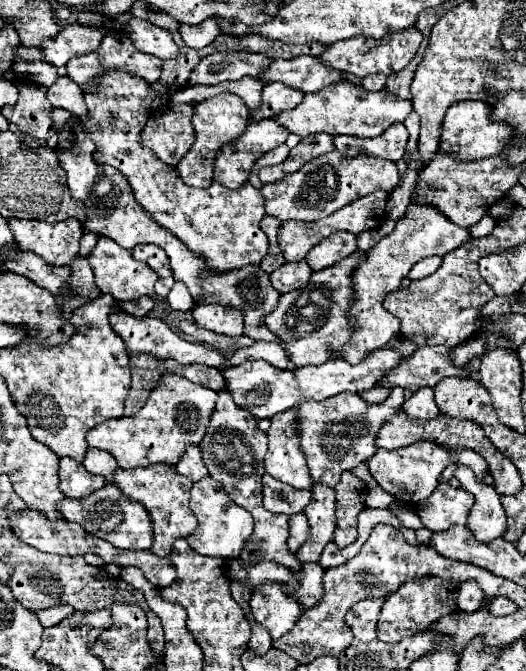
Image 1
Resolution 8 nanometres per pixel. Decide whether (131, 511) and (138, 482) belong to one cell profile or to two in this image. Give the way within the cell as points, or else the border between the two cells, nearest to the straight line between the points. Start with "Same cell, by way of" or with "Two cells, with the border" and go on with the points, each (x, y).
Two cells, with the border (112, 483), (118, 486), (127, 498), (143, 504), (150, 514), (153, 527), (153, 543), (150, 549)

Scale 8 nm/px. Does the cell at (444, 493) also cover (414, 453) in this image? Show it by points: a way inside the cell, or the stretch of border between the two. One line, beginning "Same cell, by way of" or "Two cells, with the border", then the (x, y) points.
Two cells, with the border (415, 506), (431, 496), (440, 482), (443, 470), (447, 466), (457, 465), (458, 467)

